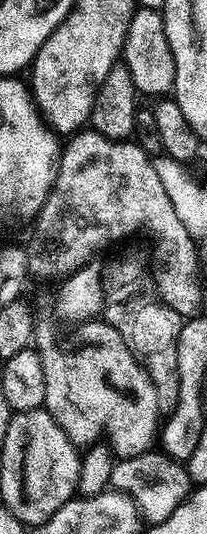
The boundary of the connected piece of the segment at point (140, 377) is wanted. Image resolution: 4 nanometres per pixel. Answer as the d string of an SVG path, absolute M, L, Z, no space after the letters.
M104 320L82 321L74 325L66 342L57 342L53 334L42 333L36 339L35 350L41 356L43 380L47 384L44 409L57 421L59 428L78 448L88 447L102 437L106 430L109 433L108 443L117 458L130 458L150 453L159 438L159 407L157 389L151 376L145 371L140 358L129 349L129 345L115 332L115 328Z

